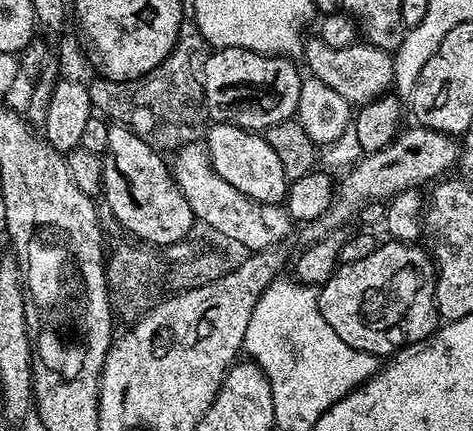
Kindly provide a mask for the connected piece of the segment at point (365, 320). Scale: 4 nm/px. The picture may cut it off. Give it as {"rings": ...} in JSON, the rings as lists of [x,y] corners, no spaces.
{"rings":[[[390,239],[389,244],[378,243],[377,249],[360,262],[341,264],[330,275],[326,284],[320,285],[317,293],[319,310],[327,318],[327,326],[355,350],[370,352],[378,358],[389,358],[433,335],[439,324],[437,315],[437,266],[428,251],[417,244],[403,244]]]}

